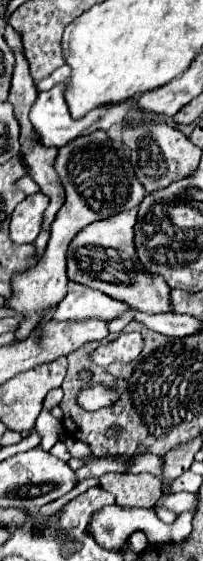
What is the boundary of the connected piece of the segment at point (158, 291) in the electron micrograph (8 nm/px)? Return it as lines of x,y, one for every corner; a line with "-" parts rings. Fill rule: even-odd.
138,207
84,227
74,237
68,249
68,277
70,281
82,283
90,289
120,299
138,311
146,311
146,313
172,311
170,287
166,287
166,281
160,275
150,275
150,271
146,271
142,263
138,263
138,253
134,247
136,215
138,215

